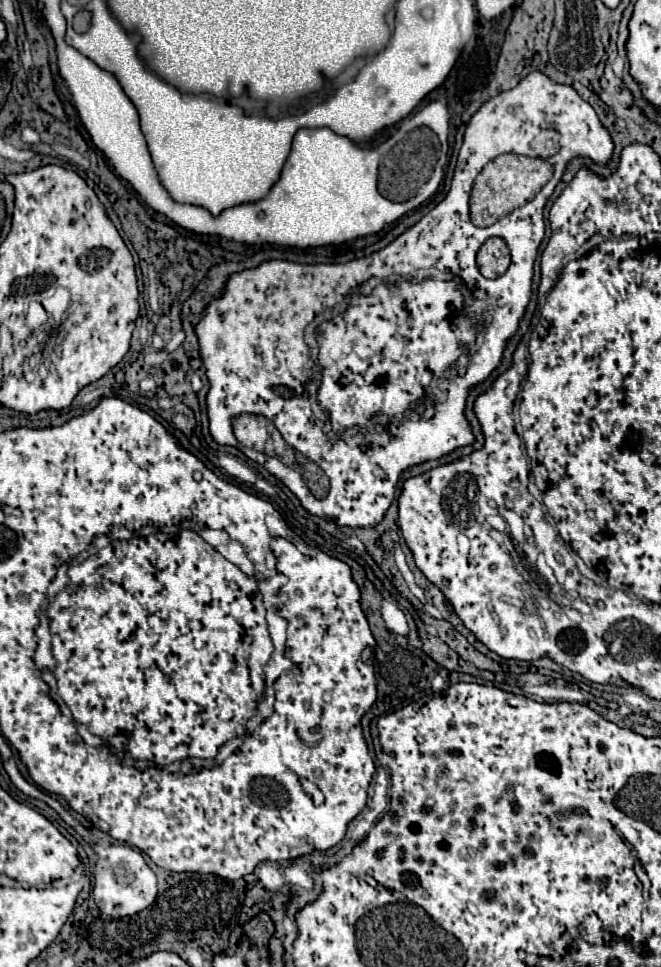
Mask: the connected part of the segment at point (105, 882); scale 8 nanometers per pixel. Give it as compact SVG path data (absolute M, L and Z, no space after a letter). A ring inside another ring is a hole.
M111 844L111 846L93 846L99 854L99 860L95 864L95 886L93 886L93 898L101 912L121 918L121 916L133 916L147 906L155 902L157 896L157 876L143 860L141 852L125 846L125 844Z

